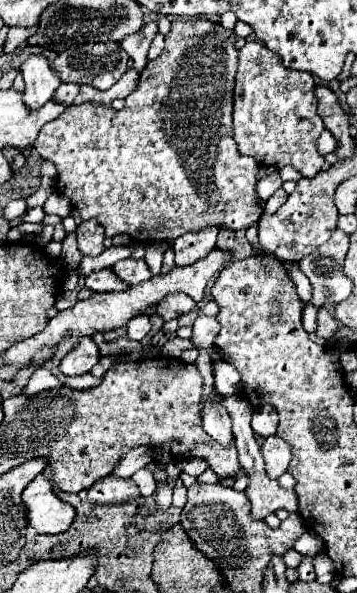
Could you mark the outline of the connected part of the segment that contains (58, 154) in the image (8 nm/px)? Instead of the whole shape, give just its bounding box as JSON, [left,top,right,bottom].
[34,20,262,244]

